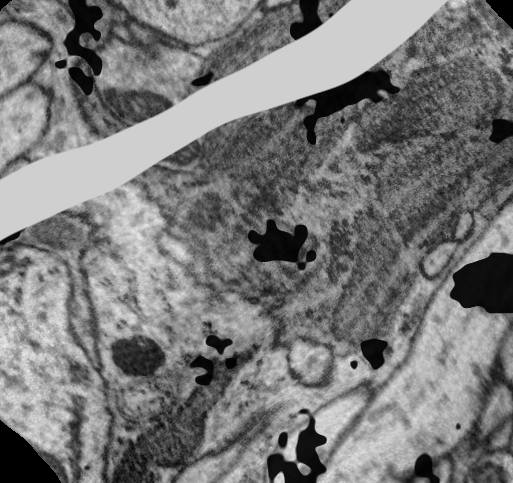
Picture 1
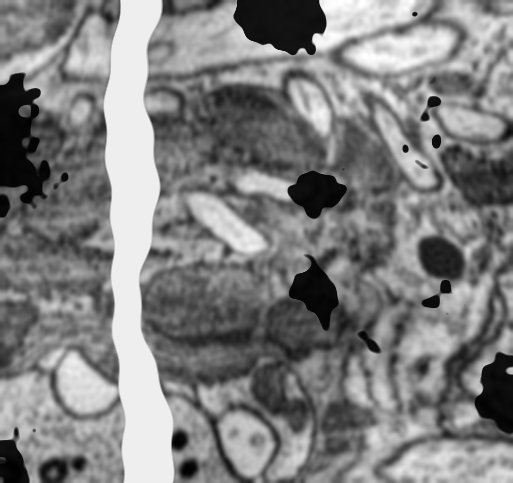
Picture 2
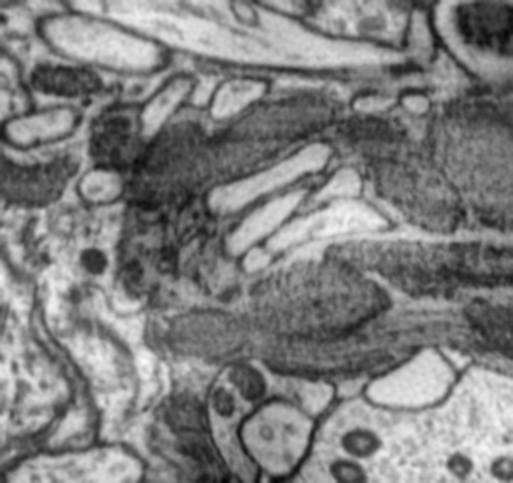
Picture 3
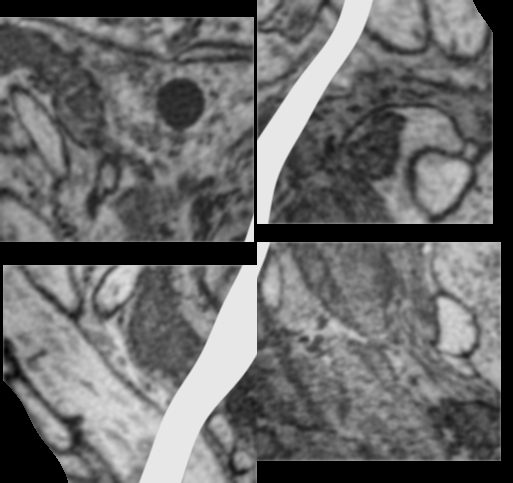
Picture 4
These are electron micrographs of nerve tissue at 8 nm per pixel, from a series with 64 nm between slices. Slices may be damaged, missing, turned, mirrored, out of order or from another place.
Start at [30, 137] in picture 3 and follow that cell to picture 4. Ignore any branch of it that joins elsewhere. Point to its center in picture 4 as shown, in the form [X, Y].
[43, 130]

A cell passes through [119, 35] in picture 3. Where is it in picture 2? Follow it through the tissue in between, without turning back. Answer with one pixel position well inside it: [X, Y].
[426, 44]

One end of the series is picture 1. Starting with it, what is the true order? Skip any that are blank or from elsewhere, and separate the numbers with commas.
1, 4, 2, 3

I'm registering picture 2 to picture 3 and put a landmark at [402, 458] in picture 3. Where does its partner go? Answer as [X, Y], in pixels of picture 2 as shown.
[100, 463]

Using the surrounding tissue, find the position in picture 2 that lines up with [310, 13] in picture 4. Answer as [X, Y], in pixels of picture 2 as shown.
[424, 409]

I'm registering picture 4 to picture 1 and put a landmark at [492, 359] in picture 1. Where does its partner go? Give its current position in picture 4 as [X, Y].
[100, 453]

